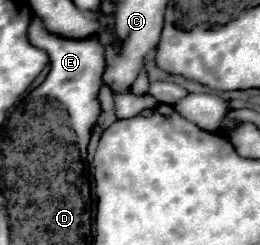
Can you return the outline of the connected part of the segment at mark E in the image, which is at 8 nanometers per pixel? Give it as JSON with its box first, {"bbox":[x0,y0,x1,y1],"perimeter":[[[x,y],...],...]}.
{"bbox":[28,16,104,148],"perimeter":[[[32,16],[32,22],[28,26],[28,40],[36,48],[48,52],[50,56],[50,72],[46,80],[36,90],[32,90],[30,96],[34,100],[40,100],[40,98],[58,100],[58,104],[68,108],[70,132],[74,132],[74,144],[78,144],[78,148],[86,148],[90,140],[90,130],[96,124],[98,114],[100,114],[100,104],[96,100],[96,94],[102,86],[102,78],[100,78],[102,56],[104,56],[102,34],[88,36],[86,40],[62,40],[62,36],[50,36],[50,32],[42,28],[42,20],[38,20],[38,16]]]}

